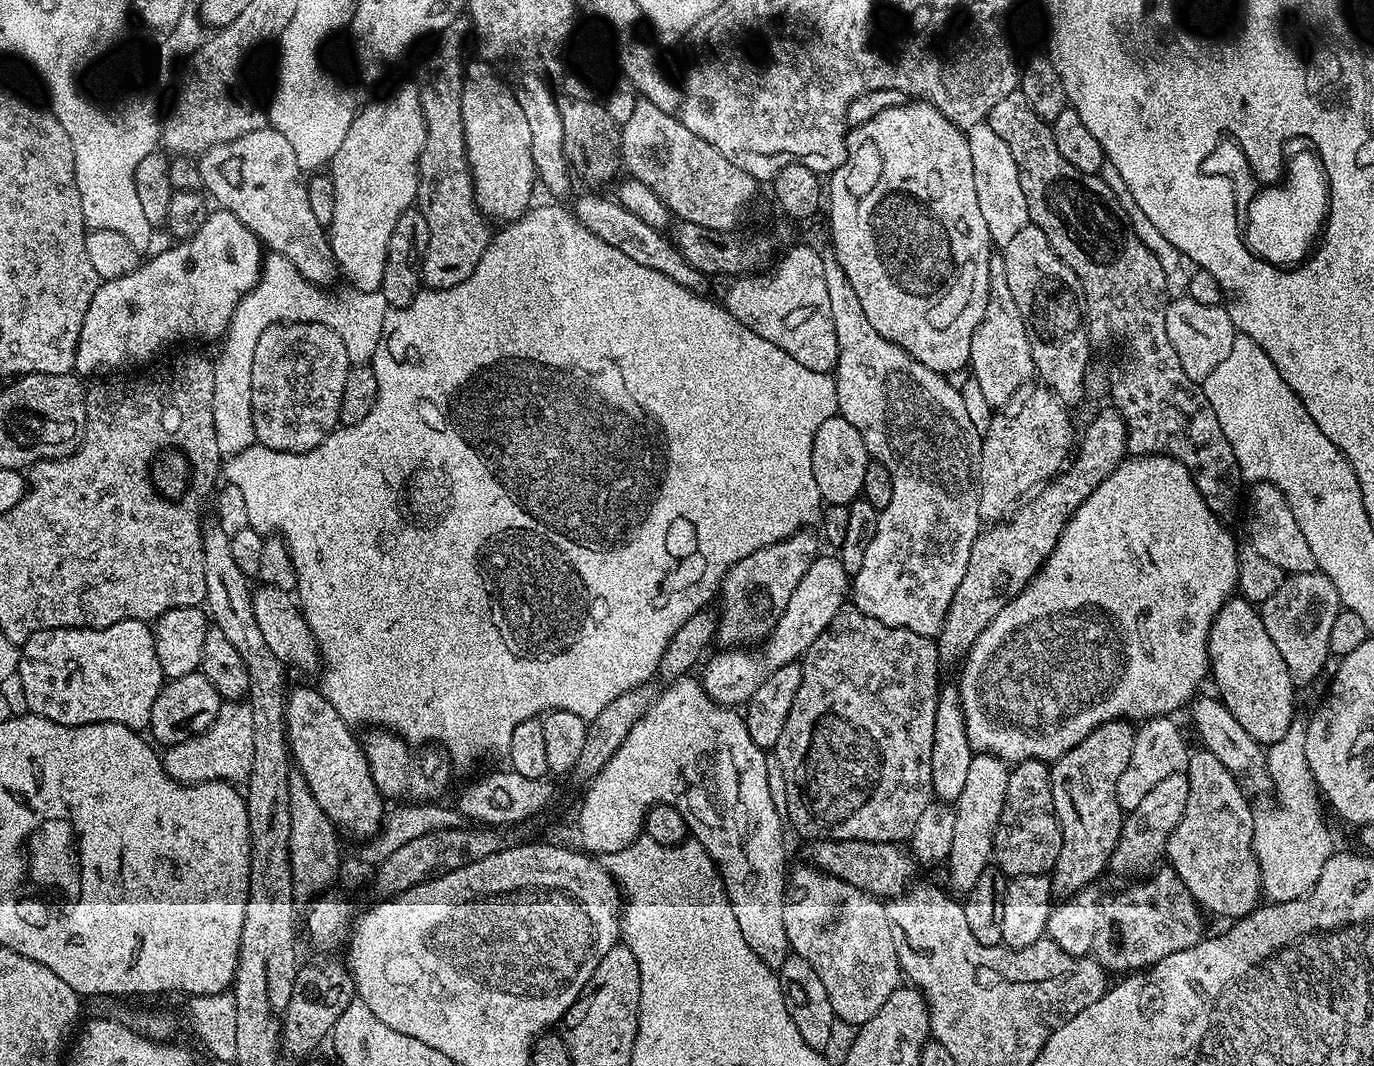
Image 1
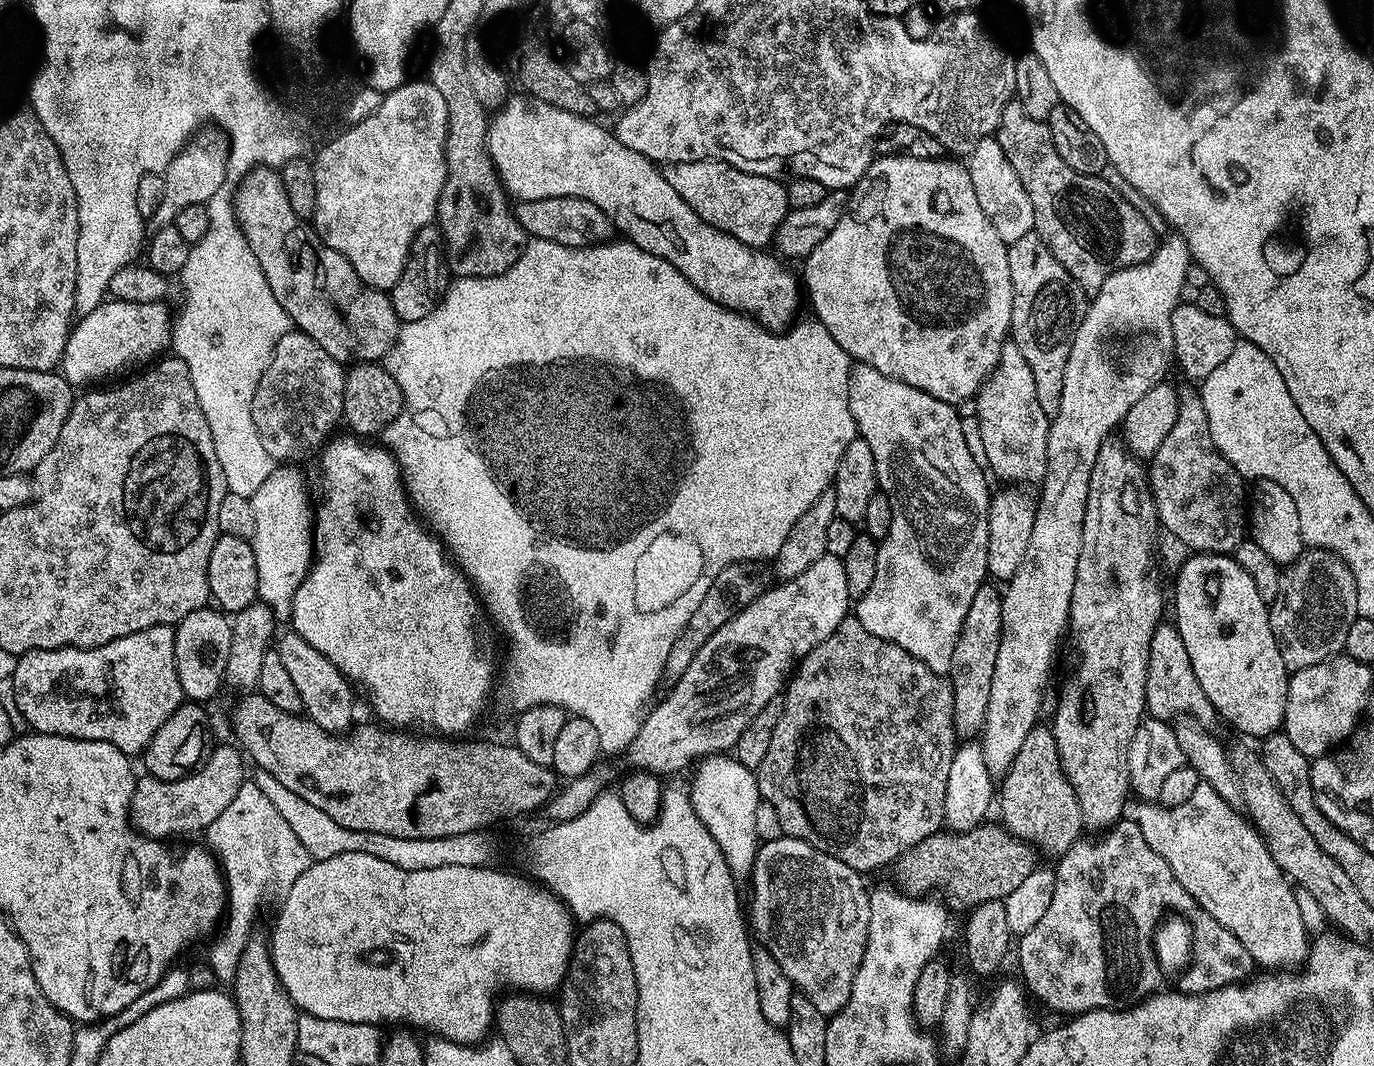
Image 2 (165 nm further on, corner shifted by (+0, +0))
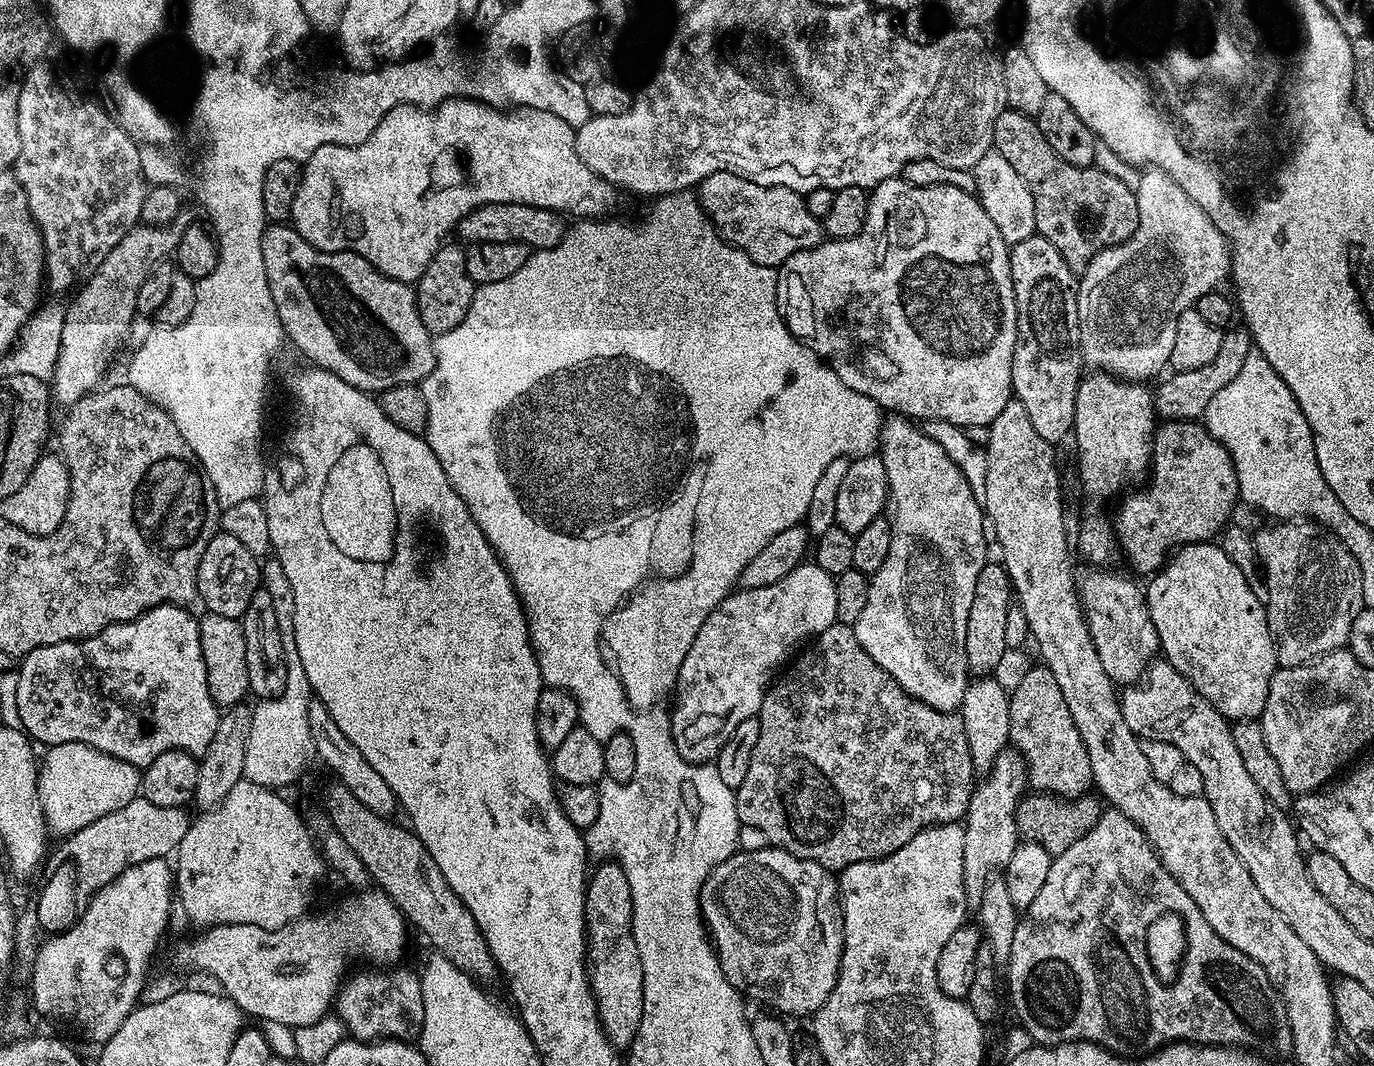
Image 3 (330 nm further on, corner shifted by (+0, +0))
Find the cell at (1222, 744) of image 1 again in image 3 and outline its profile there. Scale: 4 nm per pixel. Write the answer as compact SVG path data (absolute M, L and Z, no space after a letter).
M1088 570L1079 573L1078 595L1080 607L1088 621L1090 638L1098 650L1102 670L1117 686L1132 686L1147 673L1148 665L1160 652L1158 630L1150 618L1145 589L1124 576L1114 576L1108 570Z

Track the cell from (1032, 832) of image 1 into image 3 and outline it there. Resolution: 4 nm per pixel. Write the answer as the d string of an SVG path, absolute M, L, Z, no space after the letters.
M1043 666L1030 669L1017 682L1016 689L1011 689L1008 705L1008 739L1028 767L1028 788L1065 798L1085 795L1093 787L1090 754L1086 754L1086 742L1082 742L1082 734L1078 734L1078 726L1074 726L1070 706L1066 706L1066 698L1062 698L1062 689L1054 674Z

